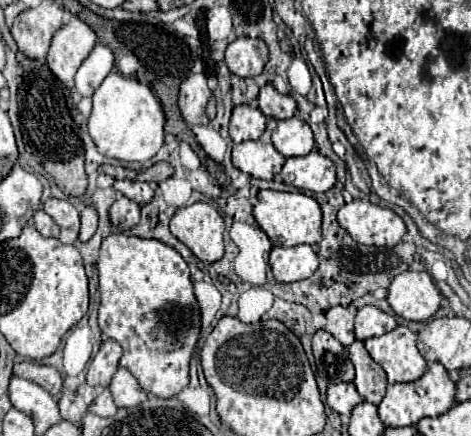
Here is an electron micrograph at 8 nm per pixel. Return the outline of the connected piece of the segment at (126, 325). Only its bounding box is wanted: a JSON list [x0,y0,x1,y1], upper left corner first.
[99,232,199,398]

